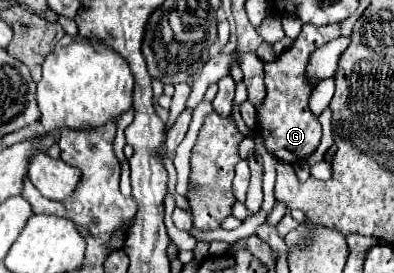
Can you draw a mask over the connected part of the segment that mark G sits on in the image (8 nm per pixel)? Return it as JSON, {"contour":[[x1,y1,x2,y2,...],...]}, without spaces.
{"contour":[[303,24,299,36,295,38,293,46,287,48,275,62,265,64,265,98,257,106,257,136,263,138,265,148,269,154,273,154,277,160,283,160,287,164,297,164,311,156,319,142,321,142,321,124,313,116,313,112,307,106,311,88,305,78,305,68,309,62,309,56,329,40,335,40,339,36,339,24,327,24,327,26,313,26]]}

